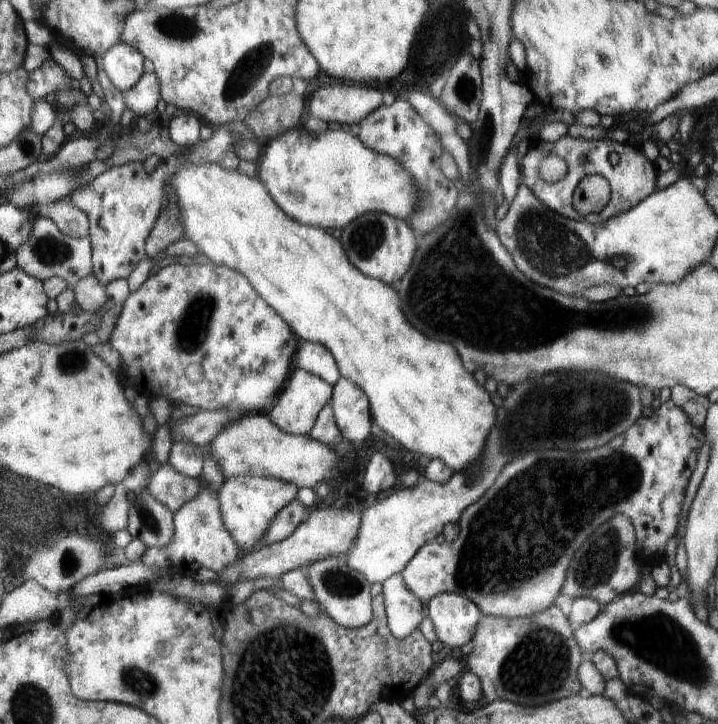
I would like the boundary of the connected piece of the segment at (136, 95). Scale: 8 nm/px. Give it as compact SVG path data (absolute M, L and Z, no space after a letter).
M147 68L142 78L124 93L125 105L136 113L138 117L146 116L154 110L160 100L160 86L156 74Z

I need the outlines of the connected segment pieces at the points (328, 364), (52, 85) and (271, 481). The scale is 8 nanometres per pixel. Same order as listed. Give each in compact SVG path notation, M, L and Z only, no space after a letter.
M304 340L296 350L294 365L319 376L331 387L340 380L341 374L332 354L318 342Z
M52 57L29 73L30 79L26 89L32 98L44 98L60 90L69 89L71 86L71 77Z
M236 476L224 480L218 493L220 514L240 550L250 551L256 544L262 544L271 520L297 498L298 489L296 485L274 477Z

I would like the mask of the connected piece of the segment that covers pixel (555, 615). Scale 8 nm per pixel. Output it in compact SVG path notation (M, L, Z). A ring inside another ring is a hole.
M558 604L526 618L482 615L476 626L472 652L464 662L480 678L486 702L507 700L522 706L542 706L584 693L578 678L582 651L566 615Z

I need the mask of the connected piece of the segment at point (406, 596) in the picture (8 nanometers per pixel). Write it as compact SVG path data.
M398 573L383 582L385 613L391 633L397 638L406 638L419 628L422 615L422 601L418 600L404 584L402 574Z

